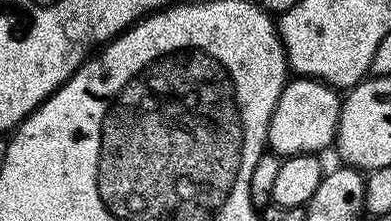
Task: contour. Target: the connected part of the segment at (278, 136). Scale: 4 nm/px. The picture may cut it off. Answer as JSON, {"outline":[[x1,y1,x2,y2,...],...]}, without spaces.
{"outline":[[296,76,291,80,288,80,284,84,281,95,276,97,273,111,269,114,267,122,267,145,270,152,278,155,280,158,296,157,302,153,312,155,322,154,322,149,330,150,335,140,335,132,339,126,340,94,332,86,313,77]]}

